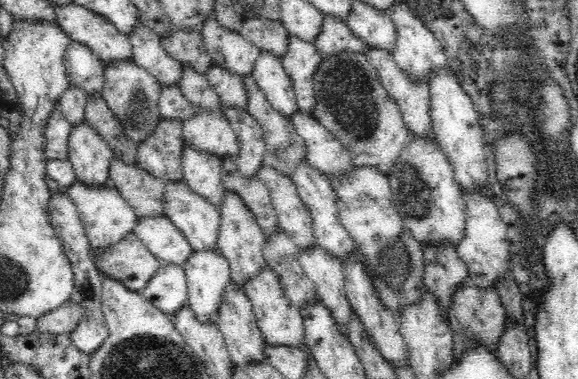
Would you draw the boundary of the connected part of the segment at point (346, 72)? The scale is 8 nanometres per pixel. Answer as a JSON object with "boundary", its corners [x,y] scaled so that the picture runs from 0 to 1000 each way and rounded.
{"boundary":[[[618,137],[557,150],[542,195],[542,227],[547,253],[542,309],[600,388],[609,435],[649,441],[671,464],[683,420],[704,393],[708,340],[637,150]]]}

